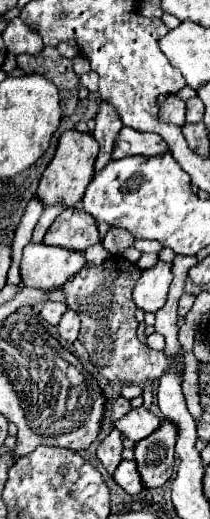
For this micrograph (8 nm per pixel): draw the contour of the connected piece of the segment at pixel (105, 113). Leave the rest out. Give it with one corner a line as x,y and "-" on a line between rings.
104,100
100,102
100,110
94,120
96,120
96,128
94,128
92,136
100,144
100,152
96,158
96,170
102,170
112,160
110,152
114,148
114,136
116,136
118,128
122,128
122,122
120,122
116,108

